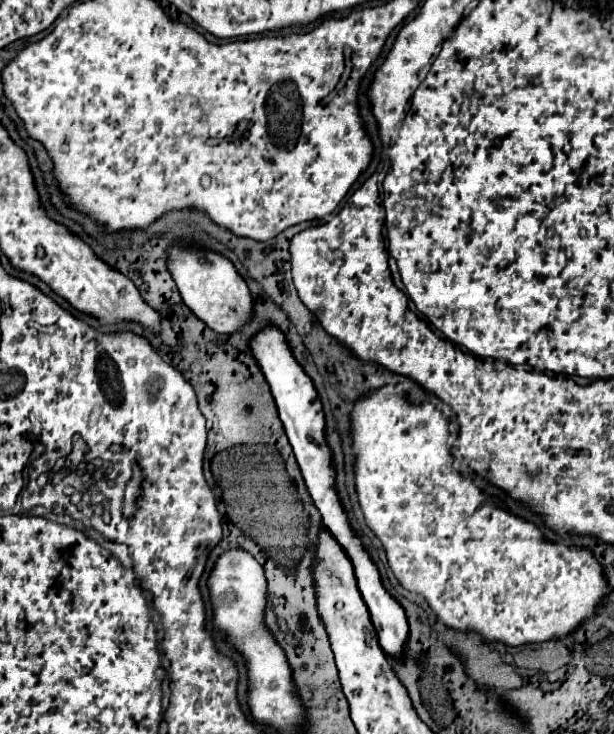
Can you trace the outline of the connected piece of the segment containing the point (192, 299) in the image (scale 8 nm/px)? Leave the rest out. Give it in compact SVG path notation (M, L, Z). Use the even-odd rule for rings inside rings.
M175 245L169 249L169 271L177 283L183 303L215 333L231 335L253 317L253 301L245 281L223 255Z

